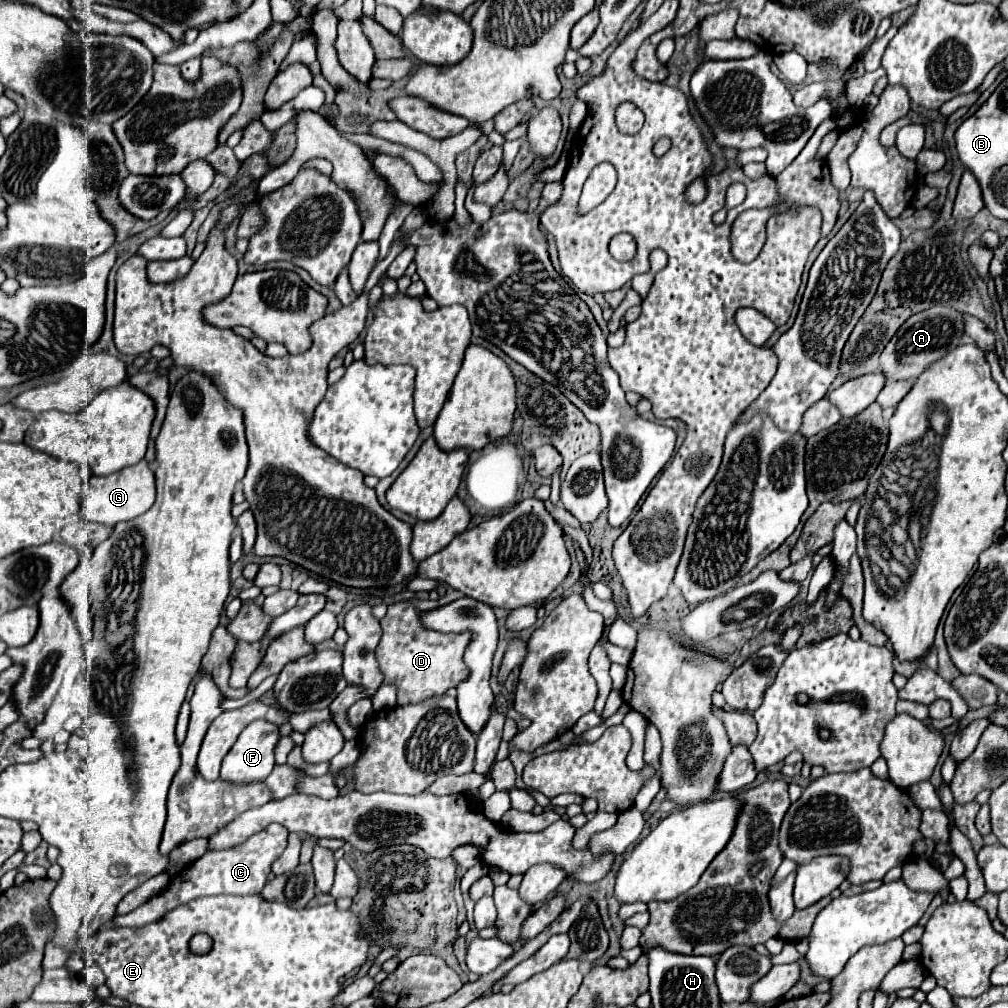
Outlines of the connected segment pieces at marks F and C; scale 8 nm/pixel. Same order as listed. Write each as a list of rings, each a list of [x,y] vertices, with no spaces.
[[[263,719],[249,723],[249,727],[239,735],[237,743],[231,747],[231,751],[223,759],[221,779],[229,783],[251,783],[251,781],[267,779],[267,775],[275,765],[275,747],[279,739],[281,739],[281,733],[275,723],[269,723]]]
[[[277,823],[269,825],[261,833],[249,837],[243,845],[229,849],[229,851],[207,851],[201,859],[197,859],[193,865],[189,865],[183,873],[171,879],[165,891],[159,895],[151,897],[147,903],[137,907],[135,911],[127,915],[115,915],[113,925],[115,927],[143,927],[147,923],[159,921],[167,911],[175,909],[181,903],[187,903],[195,899],[197,895],[221,895],[221,893],[231,893],[231,895],[253,895],[261,893],[263,885],[267,883],[267,875],[271,873],[271,863],[283,853],[287,847],[287,835],[289,831]]]

